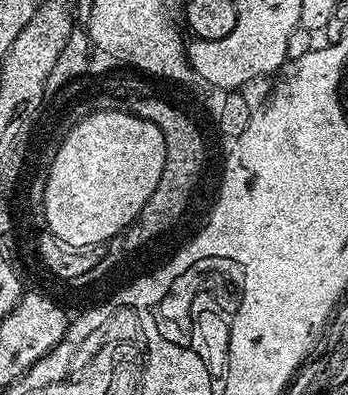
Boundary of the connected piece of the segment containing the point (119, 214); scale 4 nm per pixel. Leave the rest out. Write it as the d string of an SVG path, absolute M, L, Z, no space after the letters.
M125 109L119 110L96 110L86 119L79 120L71 131L64 136L63 142L56 152L55 158L49 166L49 174L47 176L47 187L44 188L44 223L45 229L49 233L54 234L60 240L65 240L68 244L86 245L100 244L101 242L109 243L110 238L114 238L123 233L134 223L134 217L144 208L144 204L148 204L148 196L152 196L152 192L156 192L156 184L160 184L160 172L164 172L164 156L166 149L164 148L164 136L160 132L160 128L156 128L156 124L145 122L144 119L136 117L134 114L126 113Z

